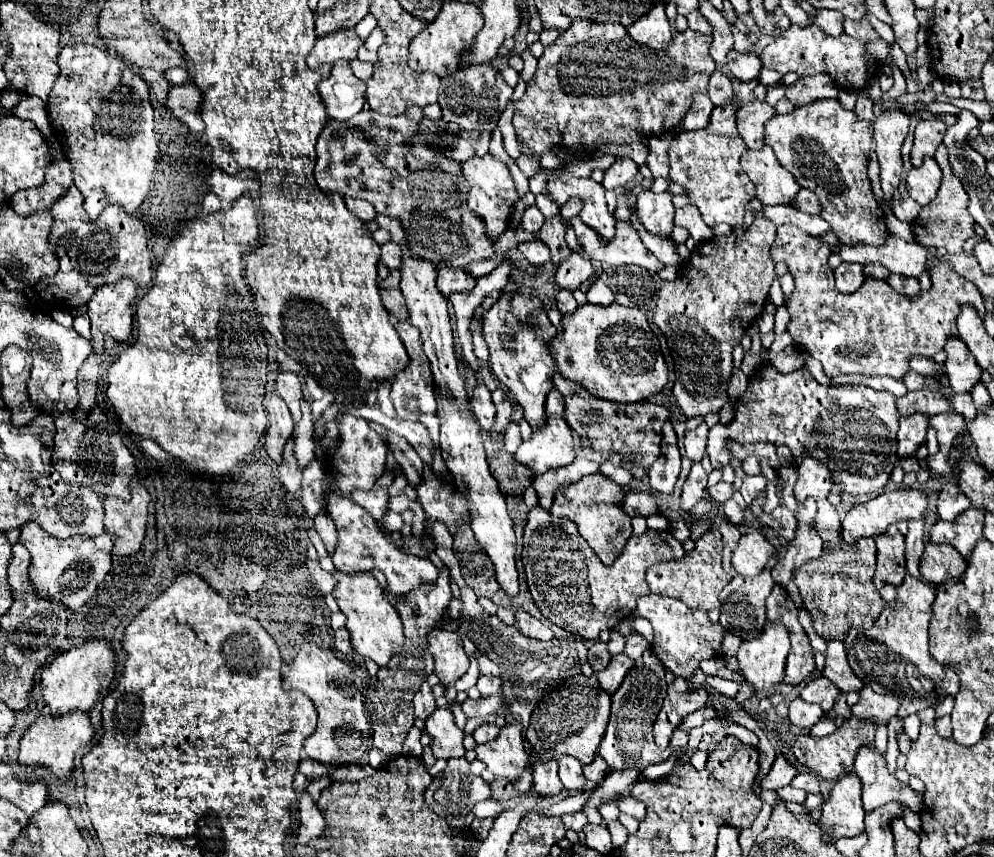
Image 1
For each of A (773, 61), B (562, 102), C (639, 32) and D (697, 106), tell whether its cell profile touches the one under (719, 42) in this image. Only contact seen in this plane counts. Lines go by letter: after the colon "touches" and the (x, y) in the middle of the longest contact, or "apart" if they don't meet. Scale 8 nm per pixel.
A: apart
B: touches (709, 51)
C: apart
D: apart

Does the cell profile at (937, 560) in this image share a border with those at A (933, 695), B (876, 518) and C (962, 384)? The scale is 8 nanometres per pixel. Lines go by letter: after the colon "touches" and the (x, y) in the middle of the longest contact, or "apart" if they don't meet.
A: touches (928, 580)
B: apart
C: apart

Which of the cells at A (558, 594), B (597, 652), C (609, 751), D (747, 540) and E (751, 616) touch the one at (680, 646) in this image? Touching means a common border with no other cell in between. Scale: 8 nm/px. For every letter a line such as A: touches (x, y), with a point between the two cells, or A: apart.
A: touches (639, 597)
B: apart
C: touches (658, 657)
D: apart
E: touches (722, 627)

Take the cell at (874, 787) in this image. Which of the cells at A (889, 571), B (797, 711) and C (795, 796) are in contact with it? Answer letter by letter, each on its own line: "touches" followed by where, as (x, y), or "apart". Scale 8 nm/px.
A: apart
B: apart
C: apart

